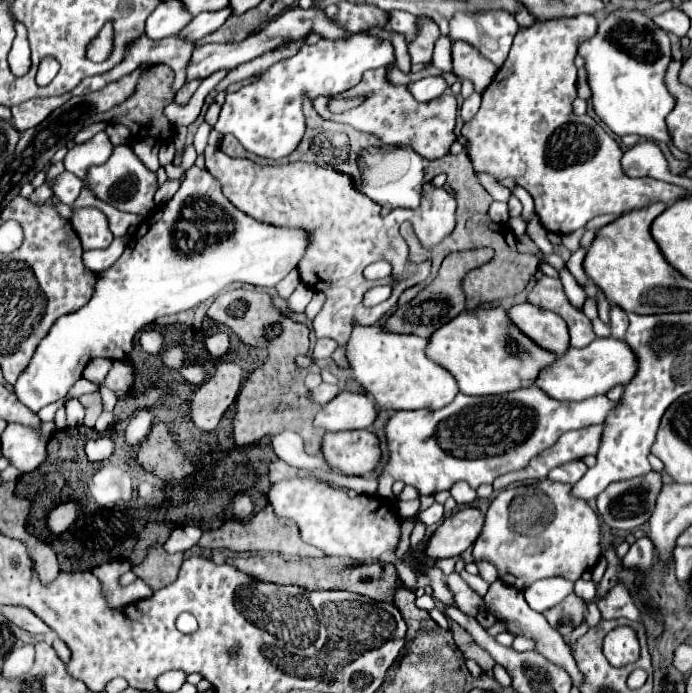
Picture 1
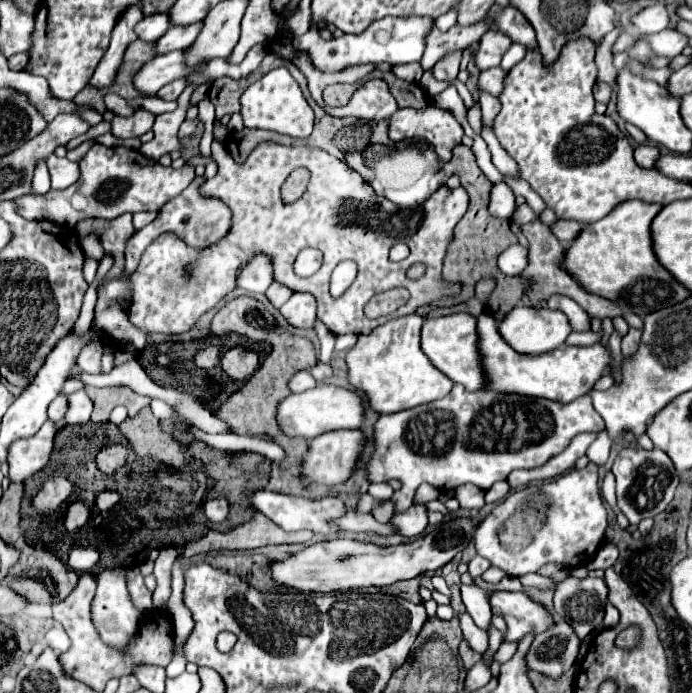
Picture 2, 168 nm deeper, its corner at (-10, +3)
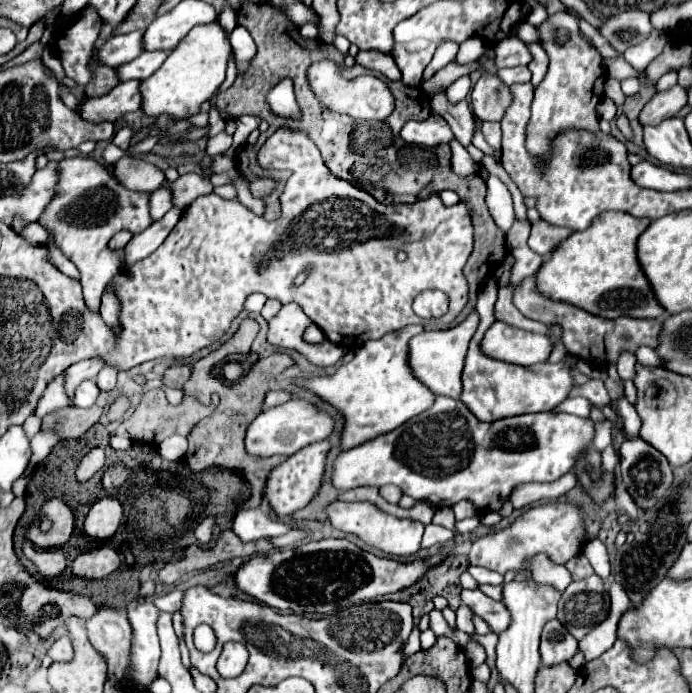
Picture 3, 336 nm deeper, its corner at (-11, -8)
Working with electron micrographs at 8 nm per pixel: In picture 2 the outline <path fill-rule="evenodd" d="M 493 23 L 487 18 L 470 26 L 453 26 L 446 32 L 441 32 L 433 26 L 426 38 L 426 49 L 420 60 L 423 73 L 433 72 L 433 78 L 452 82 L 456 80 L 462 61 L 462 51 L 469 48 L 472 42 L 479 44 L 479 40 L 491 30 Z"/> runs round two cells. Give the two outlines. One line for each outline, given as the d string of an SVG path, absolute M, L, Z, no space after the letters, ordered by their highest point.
M487 18L478 21L477 24L470 26L453 26L446 32L441 32L437 26L433 26L430 35L426 38L426 49L420 60L423 73L432 73L434 66L439 61L445 59L446 55L451 55L453 52L464 51L469 48L472 42L479 44L479 40L486 34L486 31L491 30L493 23Z
M462 51L453 52L446 55L445 59L439 61L433 69L433 78L436 80L444 80L444 82L452 82L456 80L459 69L461 67Z

